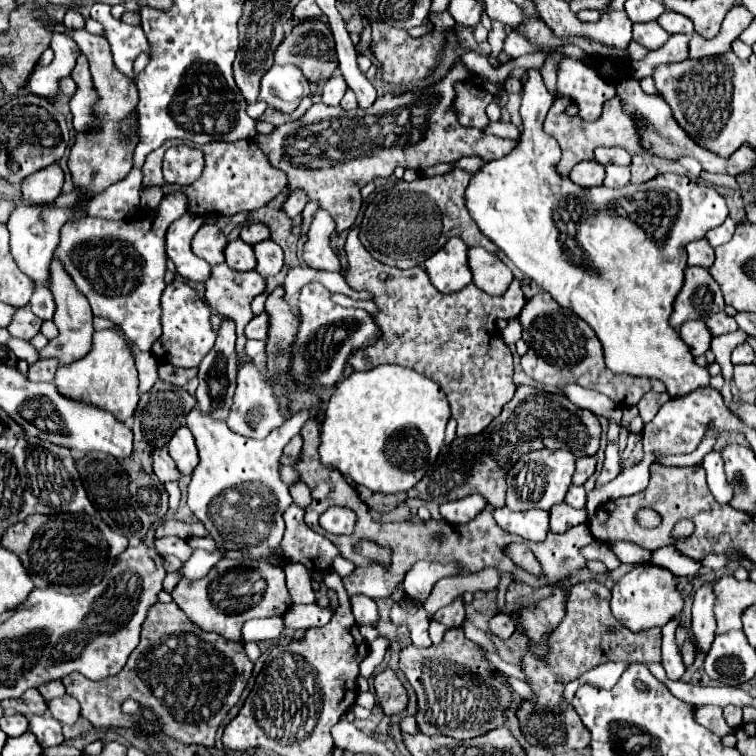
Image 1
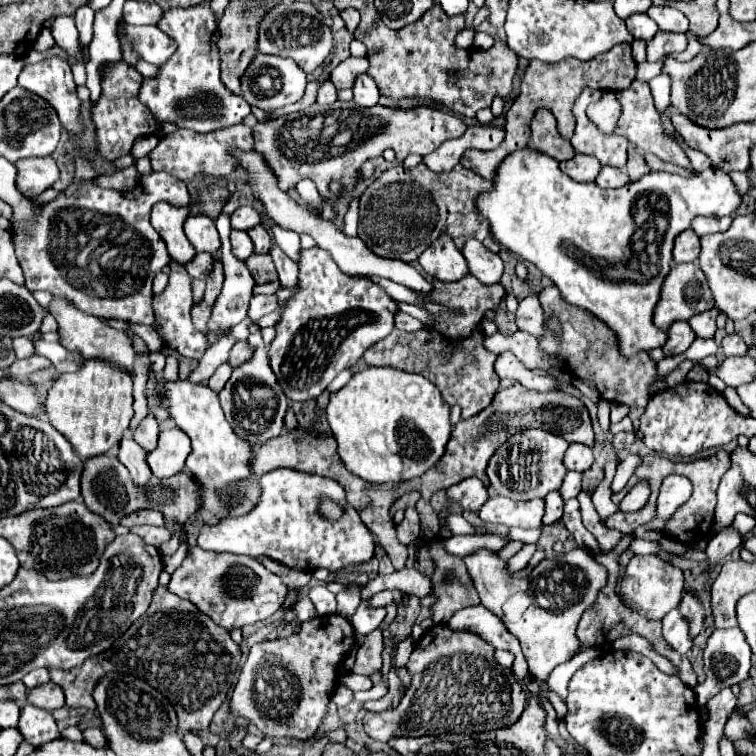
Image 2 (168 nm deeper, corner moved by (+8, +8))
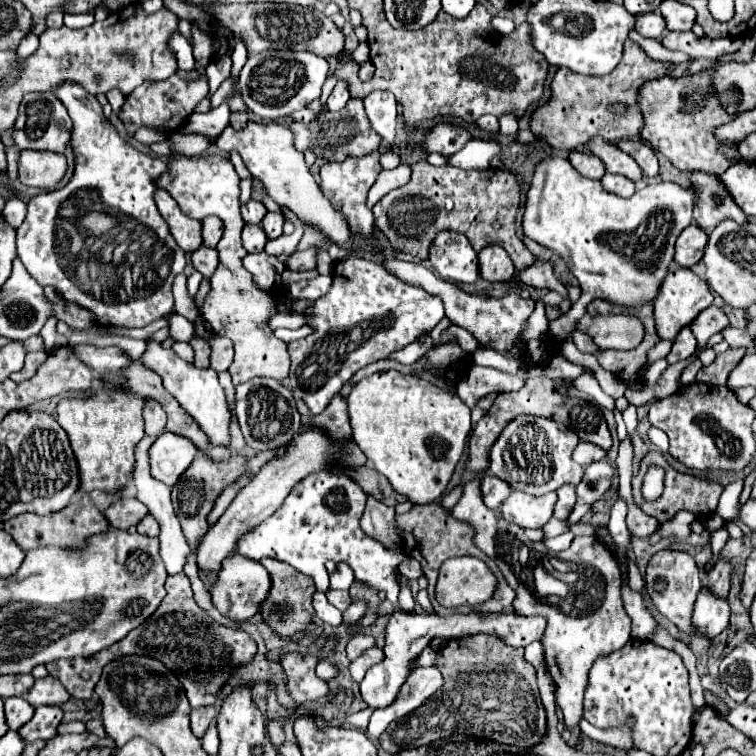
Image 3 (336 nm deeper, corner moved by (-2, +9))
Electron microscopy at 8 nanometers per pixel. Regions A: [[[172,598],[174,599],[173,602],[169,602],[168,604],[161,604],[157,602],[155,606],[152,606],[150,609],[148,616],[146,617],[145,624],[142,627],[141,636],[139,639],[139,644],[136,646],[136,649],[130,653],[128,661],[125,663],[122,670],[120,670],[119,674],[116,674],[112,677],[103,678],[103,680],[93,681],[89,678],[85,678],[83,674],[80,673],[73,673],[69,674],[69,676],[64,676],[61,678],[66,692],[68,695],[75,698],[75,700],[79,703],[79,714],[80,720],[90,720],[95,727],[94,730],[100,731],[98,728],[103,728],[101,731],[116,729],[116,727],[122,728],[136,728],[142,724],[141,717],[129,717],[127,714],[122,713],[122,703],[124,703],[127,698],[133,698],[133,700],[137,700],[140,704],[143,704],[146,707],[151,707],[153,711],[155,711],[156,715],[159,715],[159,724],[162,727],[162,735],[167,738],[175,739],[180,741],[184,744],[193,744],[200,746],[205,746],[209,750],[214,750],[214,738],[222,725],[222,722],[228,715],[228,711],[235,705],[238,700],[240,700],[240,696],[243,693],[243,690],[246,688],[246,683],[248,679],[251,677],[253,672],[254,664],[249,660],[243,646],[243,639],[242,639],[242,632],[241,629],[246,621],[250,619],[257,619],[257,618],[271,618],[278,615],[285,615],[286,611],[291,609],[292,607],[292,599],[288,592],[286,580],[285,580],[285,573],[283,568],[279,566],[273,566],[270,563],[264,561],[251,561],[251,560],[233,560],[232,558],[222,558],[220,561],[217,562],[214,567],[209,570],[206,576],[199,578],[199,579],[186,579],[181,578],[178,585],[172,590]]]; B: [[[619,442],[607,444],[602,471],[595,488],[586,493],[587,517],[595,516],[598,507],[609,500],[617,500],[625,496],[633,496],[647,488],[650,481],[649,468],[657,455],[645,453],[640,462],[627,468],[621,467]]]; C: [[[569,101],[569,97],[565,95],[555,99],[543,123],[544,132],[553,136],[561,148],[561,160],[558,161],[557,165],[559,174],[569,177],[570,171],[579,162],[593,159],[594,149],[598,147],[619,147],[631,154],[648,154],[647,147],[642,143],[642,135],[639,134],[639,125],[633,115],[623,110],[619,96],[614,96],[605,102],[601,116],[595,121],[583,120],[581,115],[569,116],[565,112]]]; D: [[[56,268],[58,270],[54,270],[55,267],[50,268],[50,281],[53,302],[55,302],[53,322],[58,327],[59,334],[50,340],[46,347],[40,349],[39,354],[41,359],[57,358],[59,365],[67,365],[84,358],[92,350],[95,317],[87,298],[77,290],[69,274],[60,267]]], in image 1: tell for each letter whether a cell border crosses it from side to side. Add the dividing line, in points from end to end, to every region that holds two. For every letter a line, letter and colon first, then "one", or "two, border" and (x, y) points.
A: two, border (173, 602), (203, 630), (215, 631), (233, 641), (242, 641)
B: two, border (622, 468), (612, 479), (595, 488)
C: one
D: one

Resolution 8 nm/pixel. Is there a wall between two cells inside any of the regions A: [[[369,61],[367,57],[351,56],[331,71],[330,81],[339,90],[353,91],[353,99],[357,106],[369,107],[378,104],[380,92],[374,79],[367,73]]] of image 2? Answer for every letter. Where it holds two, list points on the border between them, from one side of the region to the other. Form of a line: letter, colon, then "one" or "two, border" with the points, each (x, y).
A: two, border (366, 72), (359, 72), (354, 77), (350, 89)

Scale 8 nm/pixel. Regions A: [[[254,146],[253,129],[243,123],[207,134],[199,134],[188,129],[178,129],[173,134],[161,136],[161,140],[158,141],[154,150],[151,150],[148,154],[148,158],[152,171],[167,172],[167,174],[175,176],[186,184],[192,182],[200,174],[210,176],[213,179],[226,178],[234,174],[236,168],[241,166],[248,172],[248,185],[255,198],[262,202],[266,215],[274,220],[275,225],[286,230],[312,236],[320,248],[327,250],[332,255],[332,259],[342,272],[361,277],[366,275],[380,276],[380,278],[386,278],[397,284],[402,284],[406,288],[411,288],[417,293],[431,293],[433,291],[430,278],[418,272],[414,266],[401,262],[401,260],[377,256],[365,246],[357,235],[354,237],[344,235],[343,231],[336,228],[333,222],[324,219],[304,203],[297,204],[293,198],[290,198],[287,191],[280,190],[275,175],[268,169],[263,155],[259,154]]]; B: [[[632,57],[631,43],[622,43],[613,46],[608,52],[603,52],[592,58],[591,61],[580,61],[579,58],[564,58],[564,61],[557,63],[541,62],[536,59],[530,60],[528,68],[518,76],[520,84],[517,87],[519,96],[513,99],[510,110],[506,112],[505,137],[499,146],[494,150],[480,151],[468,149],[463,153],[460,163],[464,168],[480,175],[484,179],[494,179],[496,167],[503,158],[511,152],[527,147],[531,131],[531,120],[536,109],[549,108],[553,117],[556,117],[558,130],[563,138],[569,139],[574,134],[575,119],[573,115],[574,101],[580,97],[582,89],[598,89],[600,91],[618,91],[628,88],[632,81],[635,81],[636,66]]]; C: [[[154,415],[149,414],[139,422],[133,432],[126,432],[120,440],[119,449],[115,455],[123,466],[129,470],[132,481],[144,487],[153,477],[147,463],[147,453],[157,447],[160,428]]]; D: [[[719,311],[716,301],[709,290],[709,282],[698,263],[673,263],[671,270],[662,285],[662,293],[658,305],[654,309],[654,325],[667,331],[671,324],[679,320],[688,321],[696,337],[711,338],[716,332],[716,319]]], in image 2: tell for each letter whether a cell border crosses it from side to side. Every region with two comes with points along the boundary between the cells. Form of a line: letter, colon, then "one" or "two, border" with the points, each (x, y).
A: two, border (253, 149), (242, 150), (233, 148), (230, 151), (240, 165)
B: one
C: two, border (132, 432), (133, 439), (147, 452)
D: two, border (715, 307), (696, 313), (686, 320)

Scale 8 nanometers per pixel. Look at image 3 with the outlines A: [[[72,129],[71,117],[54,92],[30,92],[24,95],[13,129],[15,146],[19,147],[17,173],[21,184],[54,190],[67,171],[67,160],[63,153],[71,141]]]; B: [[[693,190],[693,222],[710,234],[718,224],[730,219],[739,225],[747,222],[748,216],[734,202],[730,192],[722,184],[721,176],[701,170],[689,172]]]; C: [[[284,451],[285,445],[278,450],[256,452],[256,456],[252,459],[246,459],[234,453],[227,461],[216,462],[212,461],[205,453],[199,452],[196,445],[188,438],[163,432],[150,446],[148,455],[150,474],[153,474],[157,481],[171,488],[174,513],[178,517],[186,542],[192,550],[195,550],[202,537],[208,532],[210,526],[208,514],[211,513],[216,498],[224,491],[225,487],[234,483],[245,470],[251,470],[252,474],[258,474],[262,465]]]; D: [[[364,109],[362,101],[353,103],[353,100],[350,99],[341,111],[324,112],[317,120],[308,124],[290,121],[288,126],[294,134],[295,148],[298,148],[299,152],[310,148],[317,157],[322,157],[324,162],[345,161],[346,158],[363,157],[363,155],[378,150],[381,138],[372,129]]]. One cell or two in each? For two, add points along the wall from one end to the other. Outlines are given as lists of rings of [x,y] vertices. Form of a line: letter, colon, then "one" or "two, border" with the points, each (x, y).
A: two, border (19, 150), (31, 148), (50, 150), (62, 154)
B: one
C: two, border (198, 451), (184, 470), (172, 488)
D: one

